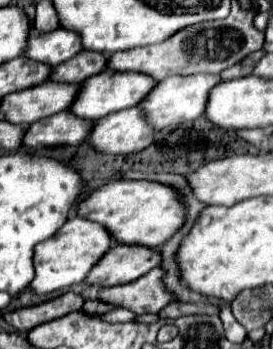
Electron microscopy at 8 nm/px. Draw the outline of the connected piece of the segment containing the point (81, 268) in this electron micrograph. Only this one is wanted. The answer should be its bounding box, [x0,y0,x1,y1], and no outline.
[31,216,113,294]

